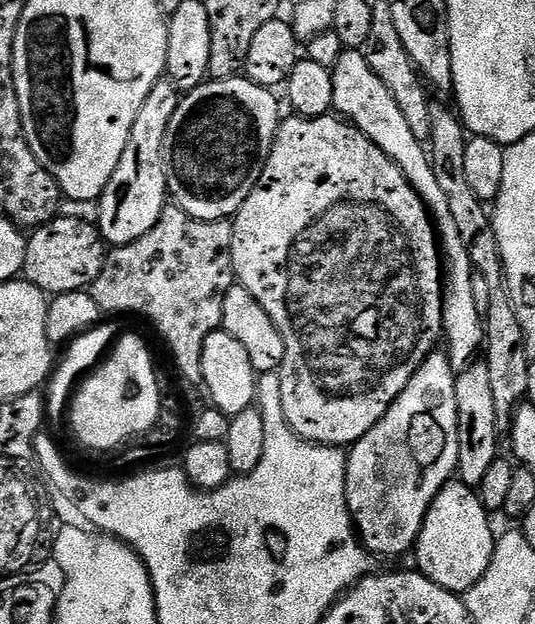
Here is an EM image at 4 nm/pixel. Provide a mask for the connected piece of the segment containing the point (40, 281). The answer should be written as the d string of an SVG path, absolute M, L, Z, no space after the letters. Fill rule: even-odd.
M56 216L44 226L34 227L27 238L25 248L25 260L22 277L34 284L37 289L48 296L64 294L65 292L77 292L87 290L101 276L101 268L105 264L109 253L109 247L99 235L99 227L94 221L86 222L83 218L63 218Z

